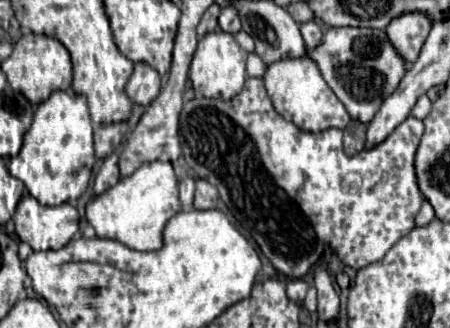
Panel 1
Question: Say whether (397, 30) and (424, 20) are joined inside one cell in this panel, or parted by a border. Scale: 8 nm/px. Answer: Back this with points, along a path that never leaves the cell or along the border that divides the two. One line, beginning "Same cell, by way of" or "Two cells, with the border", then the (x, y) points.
Same cell, by way of (406, 23)

